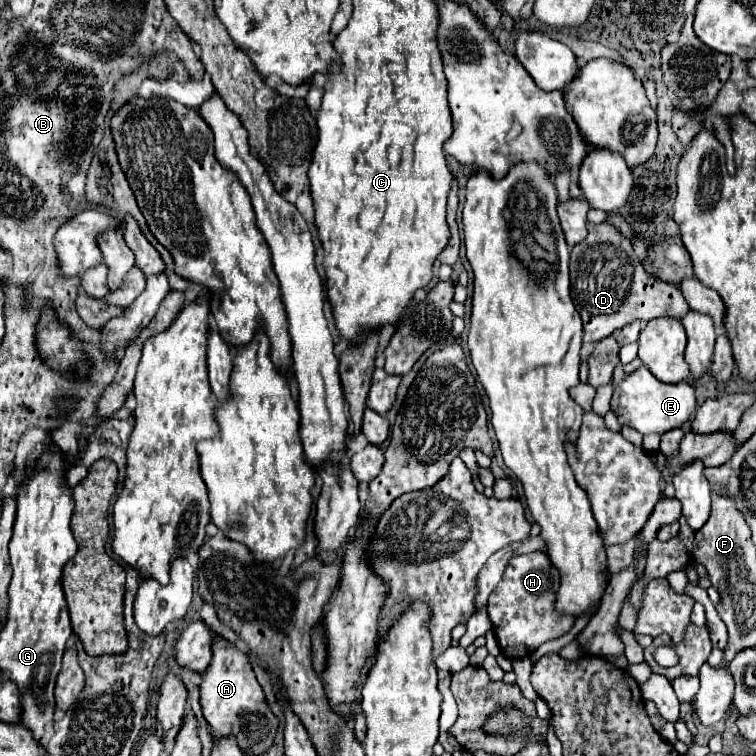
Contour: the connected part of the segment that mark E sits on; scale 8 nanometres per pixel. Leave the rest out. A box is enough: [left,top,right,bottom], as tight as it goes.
[610,365,698,435]

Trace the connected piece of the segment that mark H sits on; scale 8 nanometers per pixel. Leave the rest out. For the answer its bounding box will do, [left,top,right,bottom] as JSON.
[488,551,574,657]

